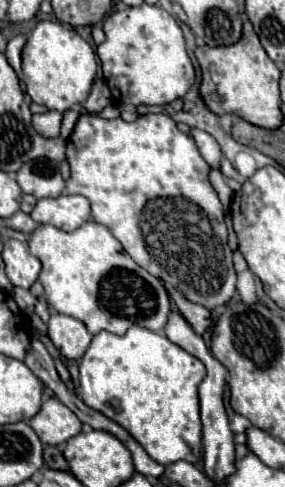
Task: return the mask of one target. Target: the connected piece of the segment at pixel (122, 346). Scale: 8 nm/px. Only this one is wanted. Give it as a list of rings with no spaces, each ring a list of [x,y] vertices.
[[[132,326],[124,336],[98,332],[78,370],[84,404],[126,428],[152,460],[162,466],[178,460],[192,464],[200,460],[202,424],[198,384],[206,376],[206,368],[196,356],[170,342],[164,334]]]

